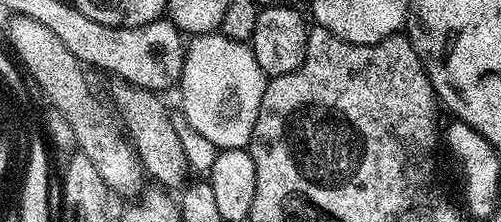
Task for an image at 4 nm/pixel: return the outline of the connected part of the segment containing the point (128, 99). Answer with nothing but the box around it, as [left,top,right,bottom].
[119,89,189,189]

